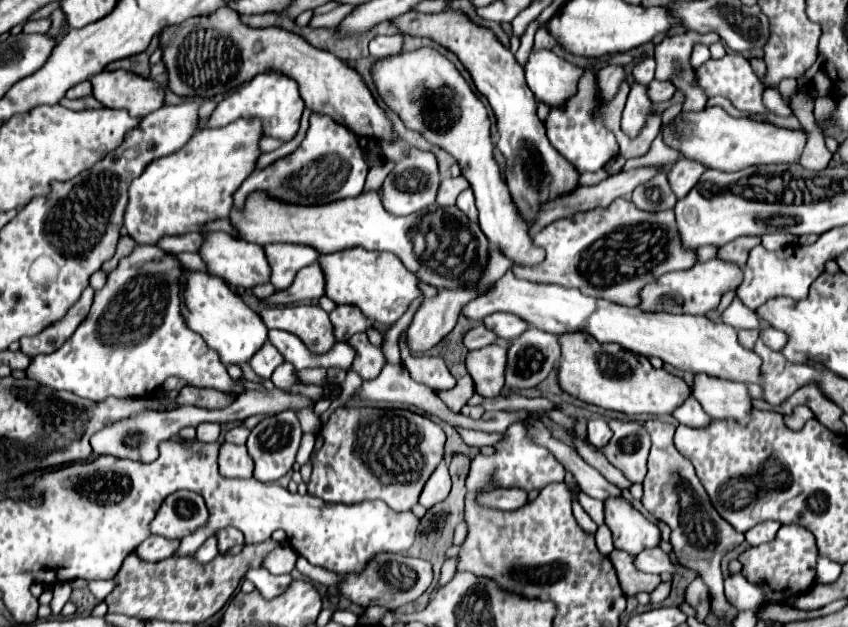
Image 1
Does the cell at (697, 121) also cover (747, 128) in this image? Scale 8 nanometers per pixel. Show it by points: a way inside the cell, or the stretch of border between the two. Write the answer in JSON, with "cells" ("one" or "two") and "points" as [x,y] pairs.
{"cells":"one","points":[[722,128]]}

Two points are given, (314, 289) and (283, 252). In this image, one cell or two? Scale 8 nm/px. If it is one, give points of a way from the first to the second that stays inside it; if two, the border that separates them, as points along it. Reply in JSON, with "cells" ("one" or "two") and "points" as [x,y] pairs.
{"cells":"two","points":[[277,291],[286,290],[287,287],[290,287],[292,285],[293,279],[296,278],[296,274],[298,274],[298,272],[302,268],[318,263]]}

